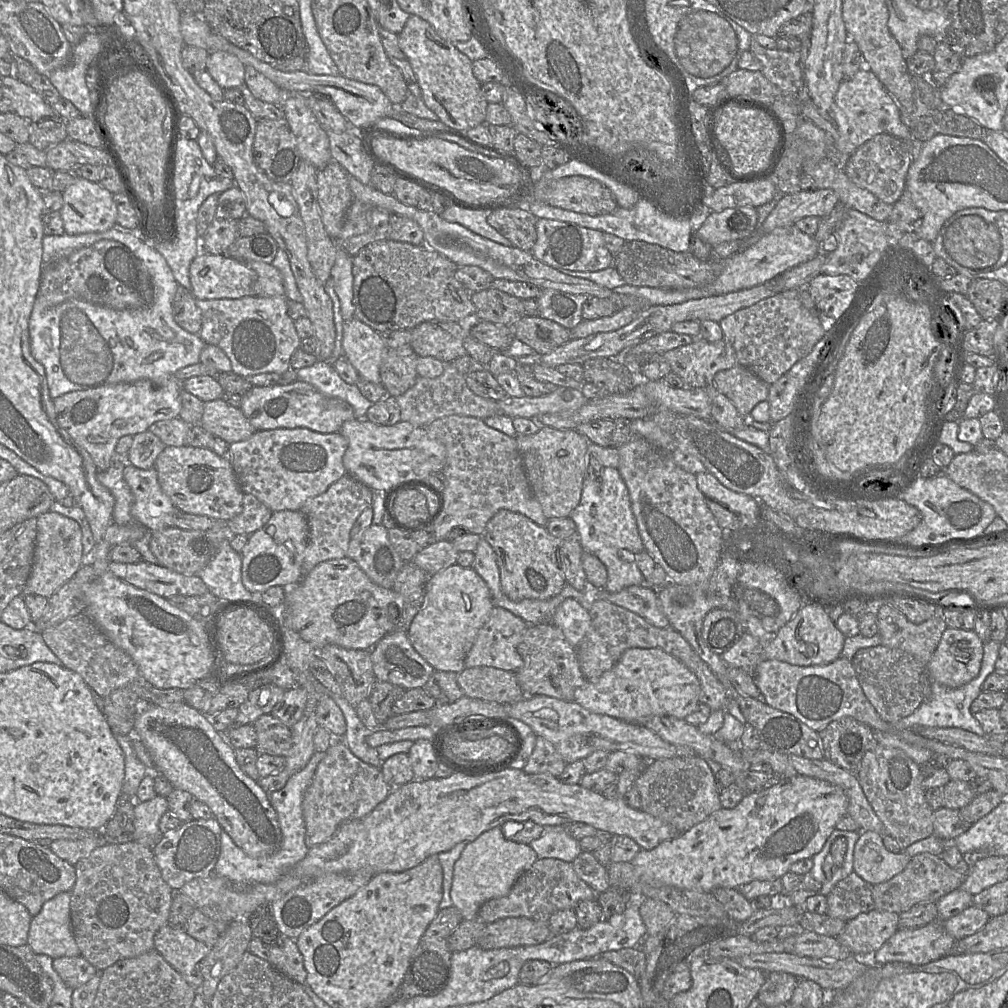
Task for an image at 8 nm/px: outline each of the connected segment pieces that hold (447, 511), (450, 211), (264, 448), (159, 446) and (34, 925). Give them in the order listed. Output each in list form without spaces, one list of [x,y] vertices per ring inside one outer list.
[[[445,416],[425,428],[428,435],[443,444],[446,449],[446,460],[442,469],[446,478],[446,485],[442,491],[444,504],[439,515],[432,521],[434,542],[446,540],[447,534],[456,526],[466,529],[468,533],[483,535],[488,521],[500,509],[521,513],[541,526],[547,525],[549,519],[531,491],[514,437],[489,427],[480,418],[470,416]]]
[[[451,205],[451,207],[445,210],[440,216],[442,219],[448,222],[458,223],[473,233],[498,244],[507,247],[513,247],[507,238],[505,238],[496,229],[488,224],[487,219],[491,212],[493,211],[467,210]]]
[[[308,428],[262,430],[246,440],[230,444],[231,465],[244,493],[254,495],[273,512],[300,510],[308,500],[346,475],[342,459],[347,448],[348,440],[340,432],[322,434]]]
[[[148,430],[136,434],[133,436],[133,442],[127,454],[128,463],[139,469],[151,469],[165,448],[166,445]]]
[[[70,891],[61,892],[46,901],[41,911],[32,918],[27,944],[36,955],[45,954],[53,959],[64,956],[74,957],[81,955],[72,932],[70,899]]]

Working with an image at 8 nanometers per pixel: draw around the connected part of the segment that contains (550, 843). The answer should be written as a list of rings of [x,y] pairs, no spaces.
[[[565,825],[544,827],[543,834],[529,844],[538,859],[556,858],[572,863],[582,852],[579,841],[568,833]]]

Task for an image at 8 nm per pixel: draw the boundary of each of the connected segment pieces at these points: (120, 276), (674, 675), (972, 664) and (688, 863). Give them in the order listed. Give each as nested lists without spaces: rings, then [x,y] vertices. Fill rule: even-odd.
[[[100,240],[55,261],[44,269],[42,262],[40,286],[36,296],[41,308],[52,308],[69,299],[78,299],[116,310],[147,308],[153,303],[153,298],[154,288],[146,267],[128,247],[114,240]]]
[[[629,648],[608,671],[598,679],[589,680],[574,690],[574,701],[587,710],[644,725],[653,716],[673,716],[684,719],[699,705],[700,682],[697,676],[674,656],[660,648]]]
[[[947,627],[927,664],[930,679],[950,688],[965,685],[979,674],[983,646],[974,630]]]
[[[797,774],[780,777],[778,783],[759,792],[746,792],[733,808],[721,807],[683,834],[659,843],[650,850],[641,850],[633,858],[638,881],[651,887],[674,886],[712,892],[718,887],[738,888],[754,880],[771,881],[782,878],[791,865],[812,858],[821,851],[837,822],[847,814],[848,797],[839,786]]]

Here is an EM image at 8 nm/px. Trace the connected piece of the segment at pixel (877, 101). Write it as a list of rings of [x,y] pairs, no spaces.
[[[866,66],[861,67],[852,79],[841,82],[831,107],[831,114],[839,132],[833,145],[844,155],[852,155],[860,146],[879,134],[890,134],[906,143],[914,139],[910,128],[902,121],[892,96]]]

